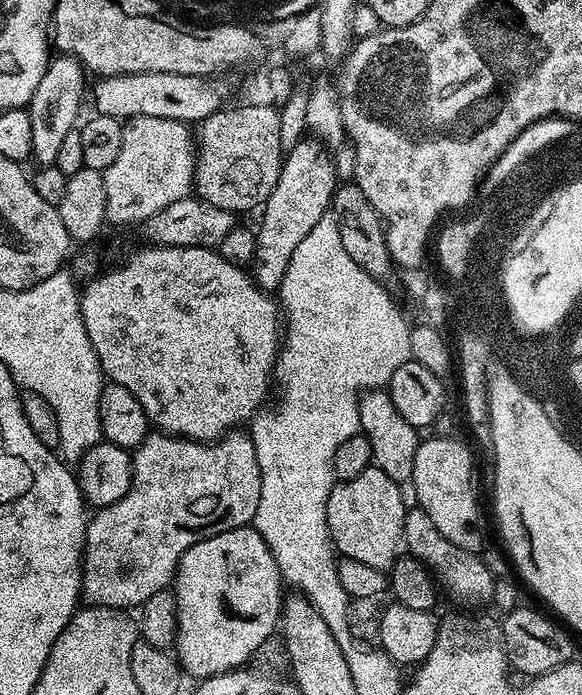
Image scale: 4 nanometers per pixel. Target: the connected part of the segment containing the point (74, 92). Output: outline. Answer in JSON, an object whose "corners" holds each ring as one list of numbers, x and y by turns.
{"corners":[[56,54,49,59,46,74,42,74,42,82,38,82,38,90,34,90,34,98,26,106,34,133,31,159,37,160,37,165,55,165,58,149,61,148,66,134,70,134,77,127,81,119,80,103,83,100,85,103,86,100,84,76,86,77,84,65,79,64,73,56]]}

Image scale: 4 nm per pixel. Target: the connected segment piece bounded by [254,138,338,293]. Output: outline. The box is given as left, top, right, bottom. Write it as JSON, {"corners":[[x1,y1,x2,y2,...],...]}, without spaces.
{"corners":[[300,138,293,144,296,145,287,149,278,182,259,213,260,228,255,229,254,284,272,293,279,289,282,278,286,278,286,266,290,266,290,258,294,258,294,250,298,250,302,238,314,230,318,218,329,215,332,196,338,187,333,157,327,151,324,153,319,139]]}

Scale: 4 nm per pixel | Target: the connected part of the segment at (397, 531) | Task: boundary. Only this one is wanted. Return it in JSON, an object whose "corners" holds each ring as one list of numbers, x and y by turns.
{"corners":[[375,466,362,470,358,478,333,483,330,498,326,502,326,522,333,545,341,557,349,556,358,562,366,562,366,566,374,566,374,570,382,570,385,573,395,566,396,559,402,552,406,511,400,489,401,485,397,480,382,474,382,470]]}

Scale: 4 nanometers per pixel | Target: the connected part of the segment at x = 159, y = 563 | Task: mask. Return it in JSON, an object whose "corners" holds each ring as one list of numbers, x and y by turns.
{"corners":[[159,430,149,431,148,436,141,442,140,447,131,453,132,457,132,485,130,490,118,502,105,508,97,508,91,513,86,538,84,539,84,577,80,583,82,596,89,605,98,608,119,608,121,610,139,609,147,600,154,598,154,594,165,591,176,579,176,567,186,550,214,534,222,534,226,530,234,530,251,525,254,514,258,510,258,502,262,498,262,474,258,466,258,458,254,450,251,435,244,430,233,430,227,436,221,436,215,442,201,442,186,440,182,436,169,436]]}

